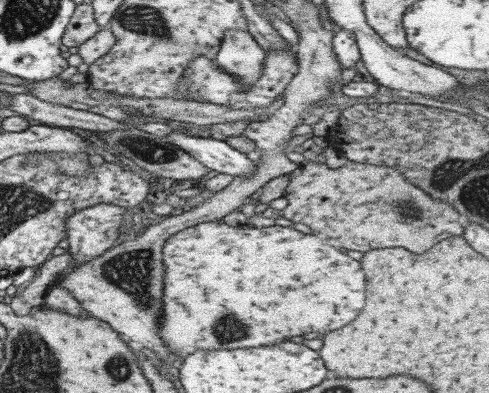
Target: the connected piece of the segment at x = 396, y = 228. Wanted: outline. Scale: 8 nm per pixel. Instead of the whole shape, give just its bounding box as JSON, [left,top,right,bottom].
[280,161,463,254]

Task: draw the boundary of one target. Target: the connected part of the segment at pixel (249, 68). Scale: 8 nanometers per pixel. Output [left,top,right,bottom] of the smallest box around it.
[214,30,264,90]

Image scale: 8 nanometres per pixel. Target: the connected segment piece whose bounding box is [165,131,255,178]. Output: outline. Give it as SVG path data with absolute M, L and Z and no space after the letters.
M177 131L165 137L216 173L249 178L255 172L255 162L245 157L244 153L231 148L225 141L185 135Z

